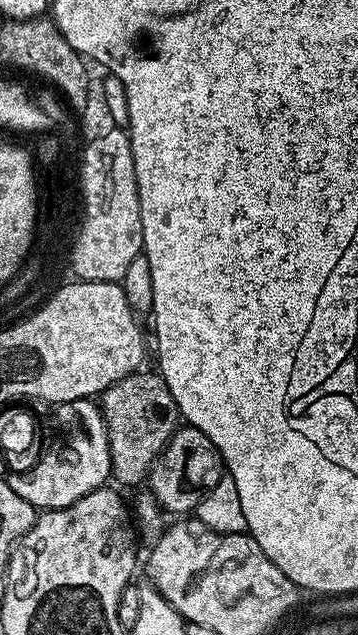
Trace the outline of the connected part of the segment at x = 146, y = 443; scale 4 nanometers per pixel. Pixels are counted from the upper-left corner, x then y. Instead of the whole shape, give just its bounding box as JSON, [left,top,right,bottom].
[107,370,179,485]

